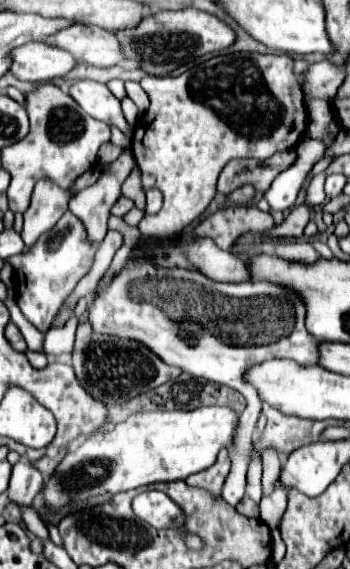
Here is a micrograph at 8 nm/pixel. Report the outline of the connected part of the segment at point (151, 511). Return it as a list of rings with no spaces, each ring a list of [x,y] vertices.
[[[143,492],[133,500],[133,512],[153,528],[179,528],[185,524],[183,510],[163,492]]]

